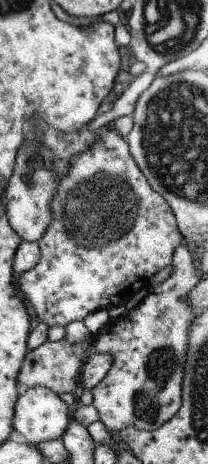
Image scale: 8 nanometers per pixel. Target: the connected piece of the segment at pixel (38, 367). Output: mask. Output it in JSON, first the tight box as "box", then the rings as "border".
{"box":[17,333,97,396],"border":[[[90,333],[85,340],[76,344],[71,344],[65,339],[58,340],[58,342],[48,340],[35,350],[29,350],[20,368],[17,383],[27,389],[44,386],[58,395],[71,393],[77,396],[81,386],[82,368],[84,368],[82,357],[96,337],[97,334]]]}

